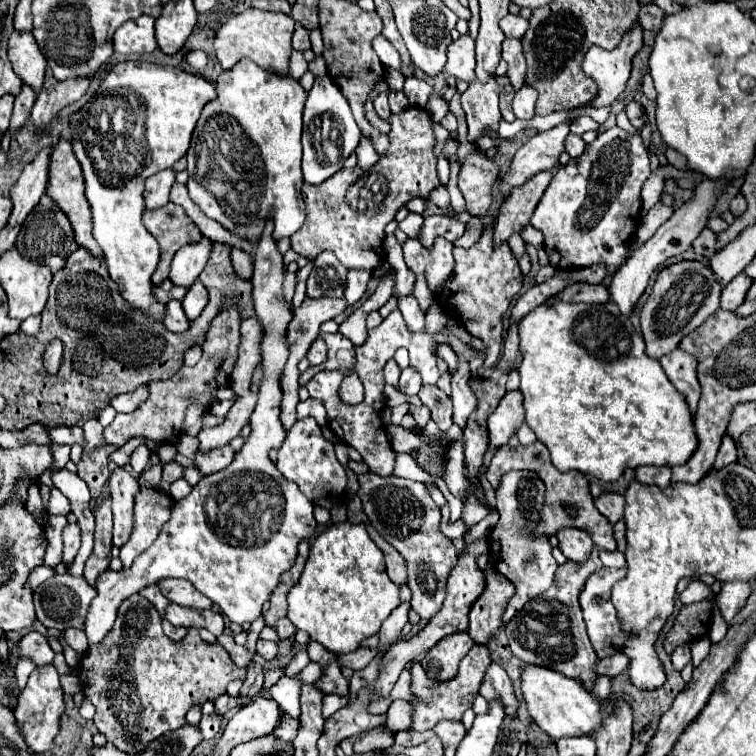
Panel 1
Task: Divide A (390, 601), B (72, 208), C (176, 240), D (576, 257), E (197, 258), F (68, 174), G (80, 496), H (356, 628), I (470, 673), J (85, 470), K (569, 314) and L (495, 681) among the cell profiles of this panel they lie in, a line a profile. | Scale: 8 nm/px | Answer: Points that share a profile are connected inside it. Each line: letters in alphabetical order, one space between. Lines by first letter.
A H
B F
C
D
E
G
I
J
K
L

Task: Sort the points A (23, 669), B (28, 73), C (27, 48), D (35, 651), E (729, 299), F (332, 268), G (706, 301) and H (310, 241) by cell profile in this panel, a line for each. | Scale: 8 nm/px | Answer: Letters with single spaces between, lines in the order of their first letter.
A
B C
D
E
F
G
H

